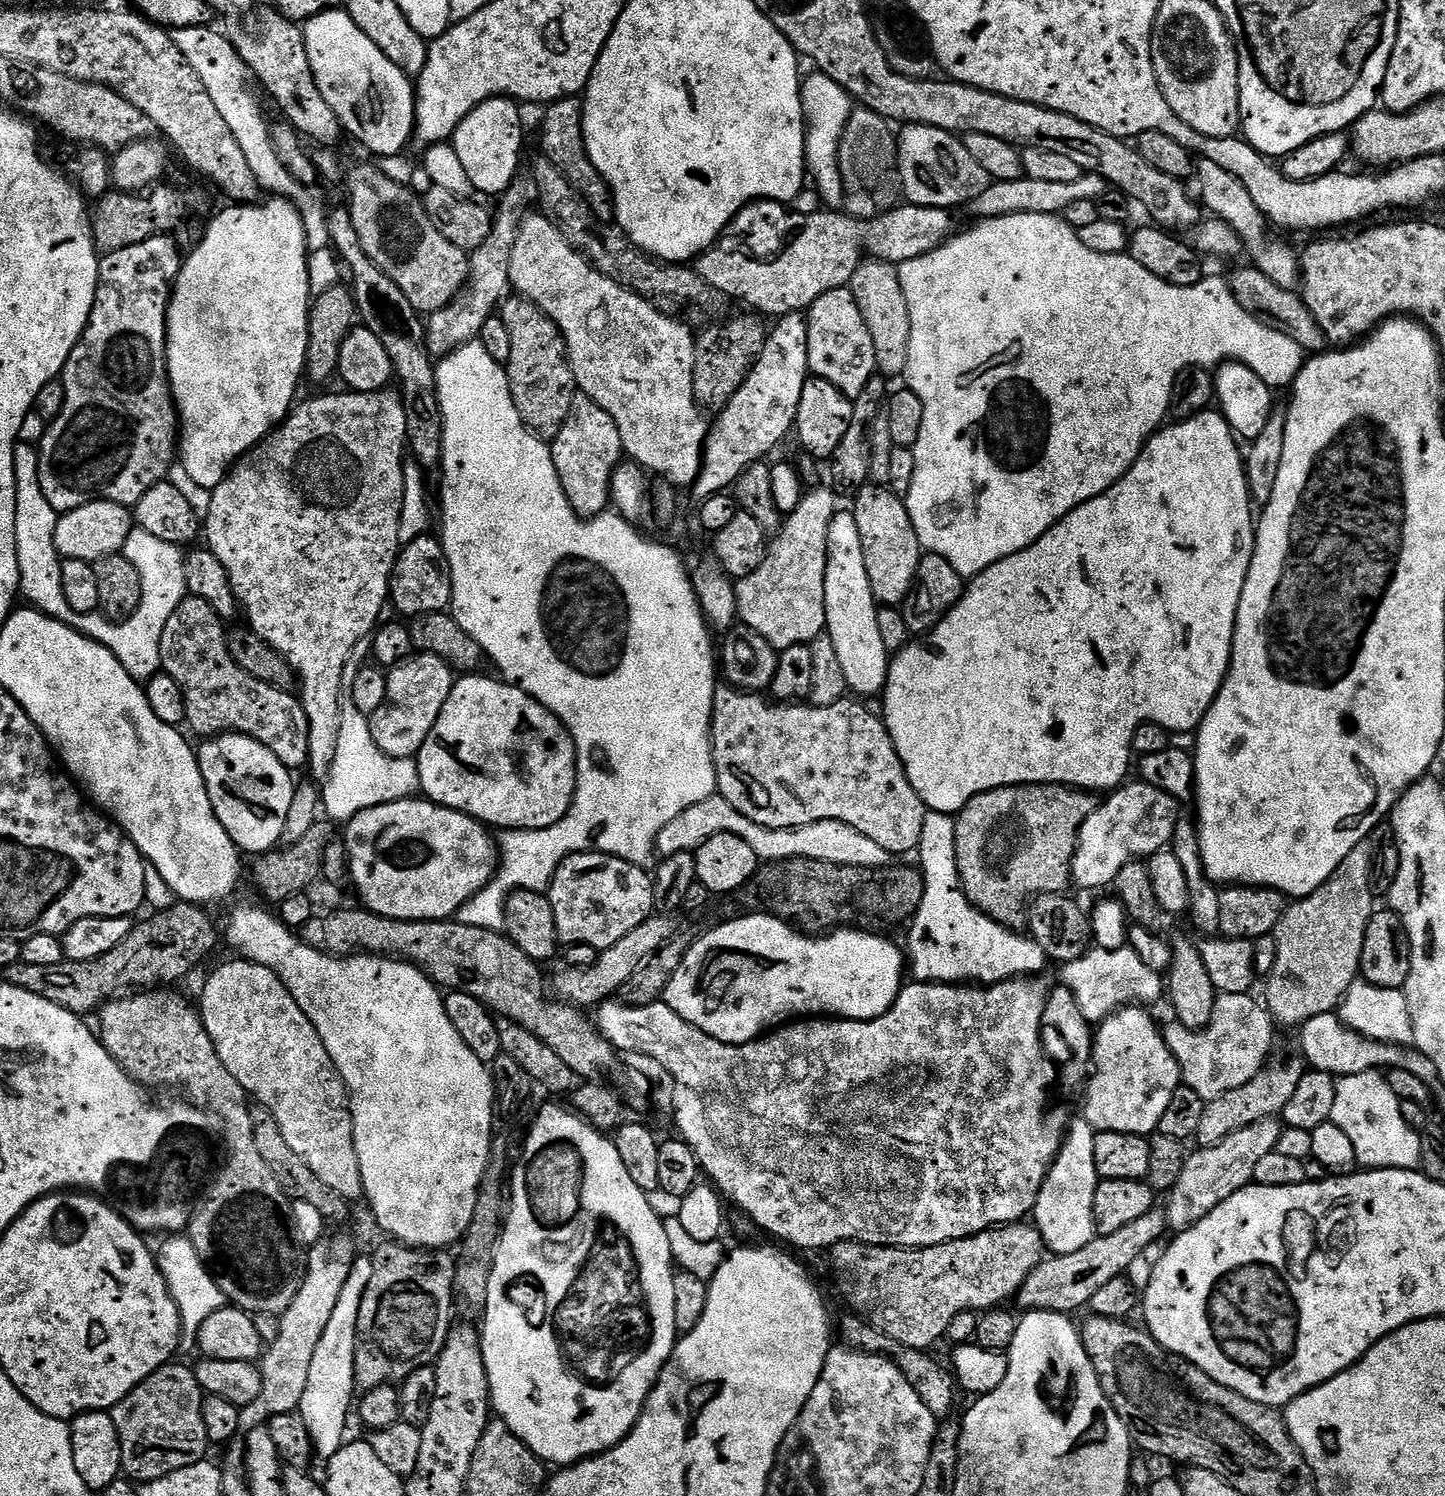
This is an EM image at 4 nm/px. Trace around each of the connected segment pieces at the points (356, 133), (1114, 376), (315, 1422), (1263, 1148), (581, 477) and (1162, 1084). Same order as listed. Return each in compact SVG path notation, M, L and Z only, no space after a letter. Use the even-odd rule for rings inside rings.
M347 11L311 16L303 29L314 82L322 90L322 98L330 102L330 110L338 114L341 129L376 156L398 155L408 140L410 144L416 126L416 94L410 77L358 30Z
M1014 214L1013 216L994 218L993 220L980 220L976 222L973 228L968 228L965 232L964 229L957 231L953 239L947 240L945 244L938 246L930 254L922 254L922 258L914 258L910 262L899 265L898 271L902 282L902 290L906 294L906 306L910 310L910 354L904 371L906 387L914 394L918 394L918 398L924 407L922 410L922 430L918 434L916 447L912 449L914 454L914 482L910 482L910 490L906 497L908 513L910 514L910 522L914 522L914 530L920 539L921 549L924 552L933 552L942 558L946 558L946 562L950 562L950 566L954 566L954 570L958 570L958 574L965 578L982 574L982 570L994 566L994 562L1002 562L1002 558L1010 558L1010 554L1018 554L1018 550L1026 550L1026 546L1030 546L1038 538L1042 538L1042 534L1046 534L1046 530L1050 530L1050 526L1054 526L1066 514L1070 514L1070 510L1082 506L1082 502L1090 502L1090 498L1102 495L1106 490L1110 490L1110 486L1114 486L1114 482L1122 479L1130 470L1130 466L1134 466L1134 462L1140 457L1140 452L1144 449L1144 443L1165 423L1164 415L1166 417L1169 415L1172 406L1172 391L1176 385L1178 374L1182 370L1187 368L1212 370L1225 362L1245 364L1250 366L1250 370L1254 370L1254 374L1258 374L1258 378L1265 380L1269 388L1279 390L1279 388L1285 387L1284 389L1287 389L1295 384L1296 375L1300 373L1300 369L1306 363L1306 353L1303 348L1298 346L1298 342L1294 342L1294 338L1286 338L1286 334L1278 334L1278 330L1266 326L1260 320L1255 320L1249 312L1242 310L1238 298L1234 298L1232 285L1227 279L1219 280L1218 277L1209 275L1207 278L1199 280L1194 286L1167 284L1162 278L1150 274L1150 270L1142 270L1142 266L1138 266L1138 262L1134 262L1131 256L1127 254L1118 256L1114 254L1094 254L1094 250L1082 246L1079 231L1072 228L1060 216Z
M357 1255L350 1270L350 1276L346 1284L342 1286L342 1292L338 1297L334 1312L322 1332L322 1337L315 1349L308 1385L302 1395L299 1406L300 1416L306 1422L306 1428L310 1431L313 1449L324 1460L332 1459L334 1454L342 1448L346 1442L346 1426L350 1414L350 1406L356 1398L357 1385L355 1380L355 1352L357 1348L358 1312L362 1305L363 1292L367 1282L370 1281L371 1255Z
M1279 1119L1259 1120L1226 1138L1219 1140L1209 1148L1197 1147L1196 1153L1189 1155L1182 1166L1182 1174L1178 1174L1178 1182L1171 1192L1167 1193L1166 1211L1168 1226L1173 1233L1179 1234L1194 1227L1214 1206L1226 1202L1230 1194L1238 1194L1248 1184L1254 1181L1254 1169L1261 1158L1266 1158L1276 1150L1278 1138L1282 1131Z
M577 394L570 402L570 414L566 414L566 422L562 430L550 442L554 470L558 470L558 478L562 490L566 494L568 504L581 518L600 515L609 507L612 498L612 476L622 463L624 447L618 434L618 426L614 426L614 418L598 406L589 396Z
M1144 1006L1119 1008L1117 1012L1113 1012L1112 1015L1101 1020L1095 1029L1094 1039L1092 1041L1092 1063L1090 1065L1092 1073L1086 1081L1088 1093L1084 1096L1084 1112L1082 1112L1082 1116L1083 1119L1090 1122L1090 1126L1096 1129L1097 1132L1121 1132L1122 1134L1138 1134L1139 1136L1151 1137L1159 1129L1160 1123L1162 1122L1162 1113L1165 1112L1166 1105L1170 1103L1170 1097L1173 1096L1174 1090L1182 1087L1178 1062L1174 1058L1174 1054L1170 1054L1170 1046L1166 1046L1161 1025L1159 1023L1156 1025L1155 1018L1148 1012L1151 1011Z

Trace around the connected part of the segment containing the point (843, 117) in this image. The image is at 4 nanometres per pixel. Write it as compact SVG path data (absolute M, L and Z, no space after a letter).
M819 70L813 73L813 76L805 75L800 86L800 101L804 107L806 125L804 138L806 172L823 203L829 209L840 210L844 208L844 183L840 173L838 150L854 101L845 88L838 86L838 82L834 82Z

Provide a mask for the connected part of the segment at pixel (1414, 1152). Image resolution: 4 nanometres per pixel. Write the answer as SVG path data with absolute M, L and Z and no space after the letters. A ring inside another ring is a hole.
M1379 1071L1341 1076L1337 1079L1331 1123L1337 1124L1350 1137L1350 1142L1354 1145L1356 1163L1361 1169L1411 1168L1416 1170L1421 1167L1421 1133L1406 1126L1406 1118L1402 1118L1400 1101L1388 1085L1387 1075Z

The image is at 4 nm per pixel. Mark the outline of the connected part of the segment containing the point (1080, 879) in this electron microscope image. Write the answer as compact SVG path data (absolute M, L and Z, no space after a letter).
M1143 782L1125 783L1115 789L1107 797L1108 801L1097 806L1086 818L1086 822L1080 828L1080 836L1076 839L1076 853L1072 859L1073 885L1080 888L1108 888L1118 878L1118 870L1126 866L1131 860L1140 860L1153 856L1158 850L1169 847L1176 824L1182 818L1181 805L1166 790L1158 790L1158 786L1150 786Z

